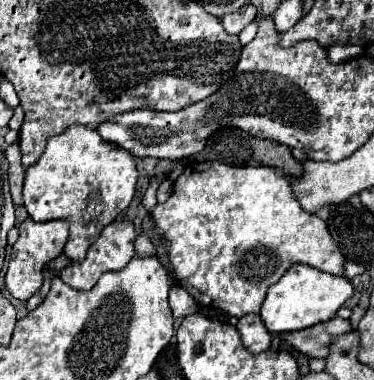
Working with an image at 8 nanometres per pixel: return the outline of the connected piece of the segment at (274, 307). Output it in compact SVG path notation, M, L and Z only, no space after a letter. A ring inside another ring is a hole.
M295 264L267 292L267 298L261 306L261 320L271 334L303 330L303 328L309 328L309 326L315 326L319 322L333 318L335 312L351 296L353 296L353 286L347 278L331 276L327 272L315 270L315 268L309 268L309 266L303 266L303 264Z

